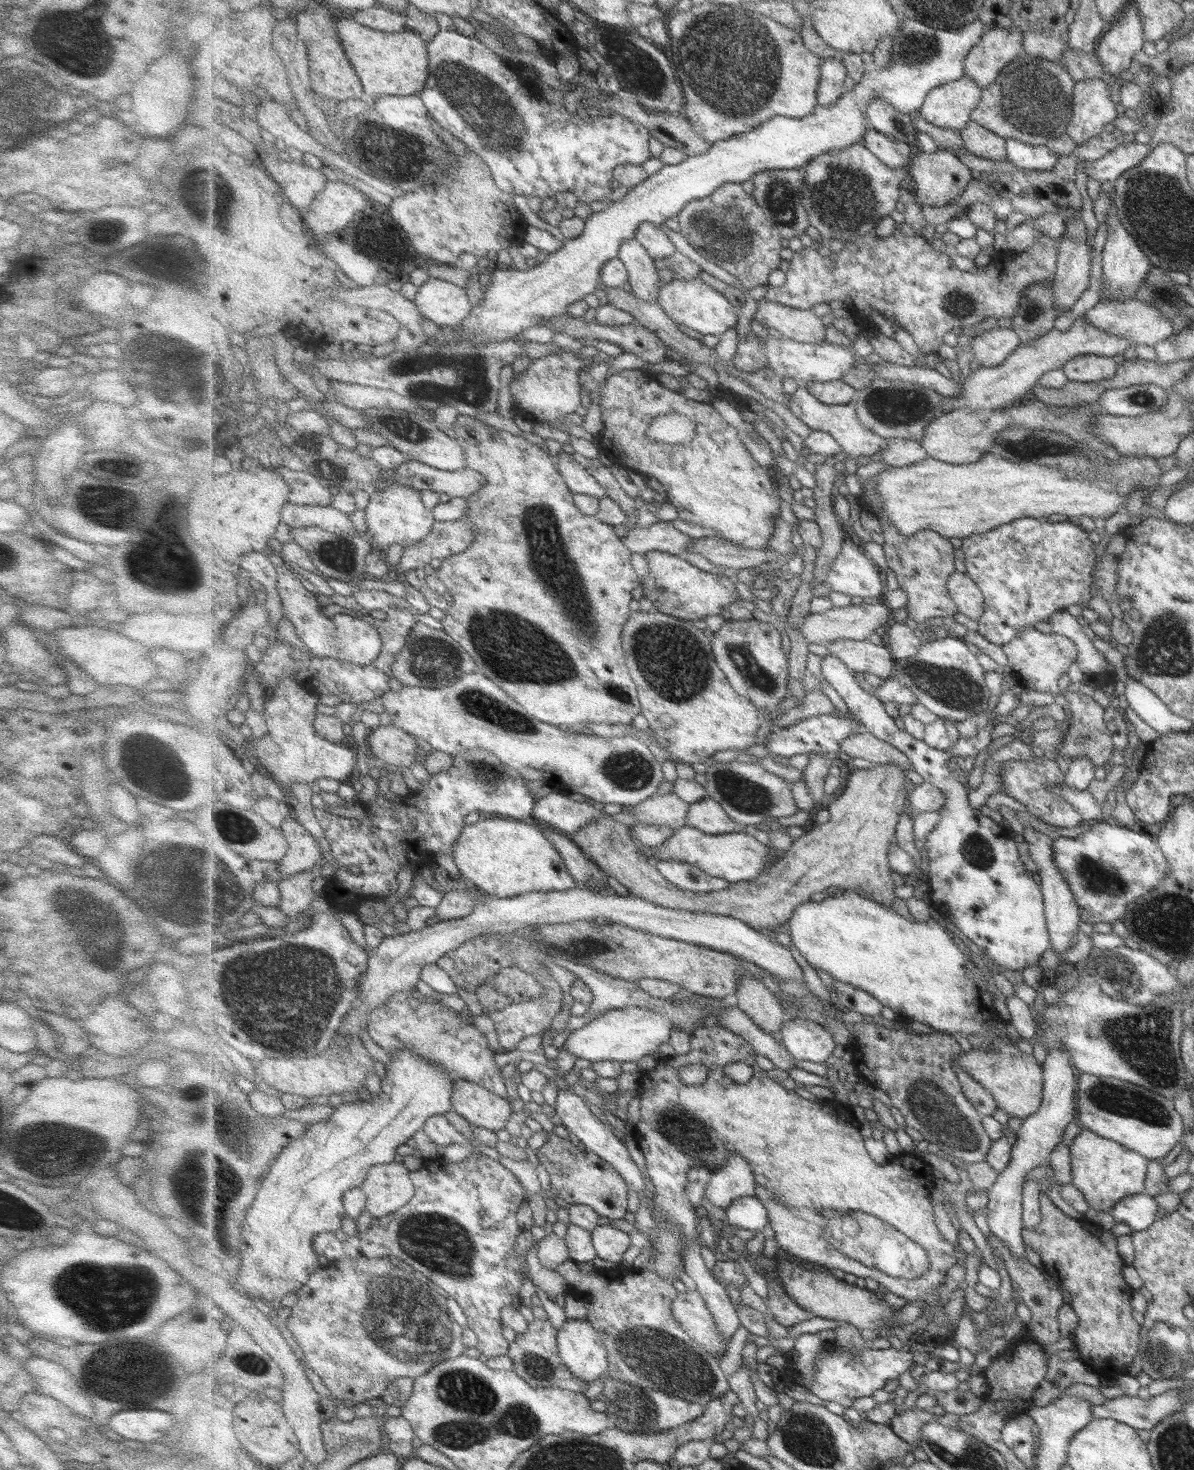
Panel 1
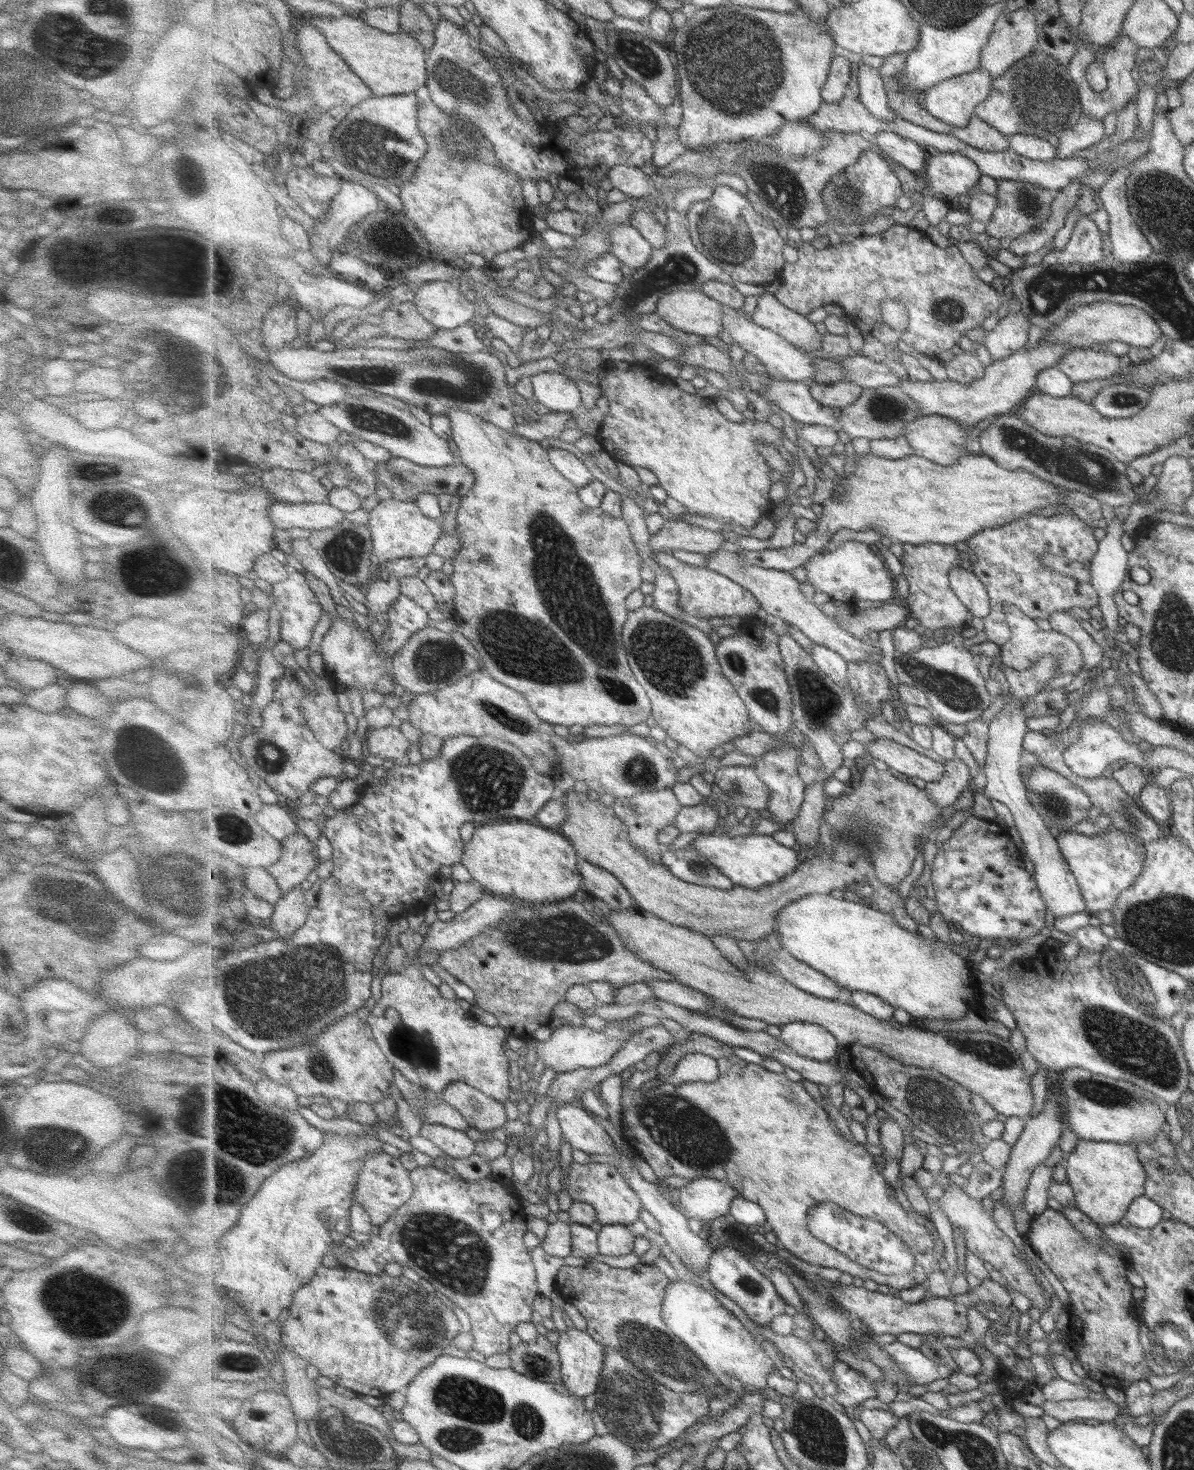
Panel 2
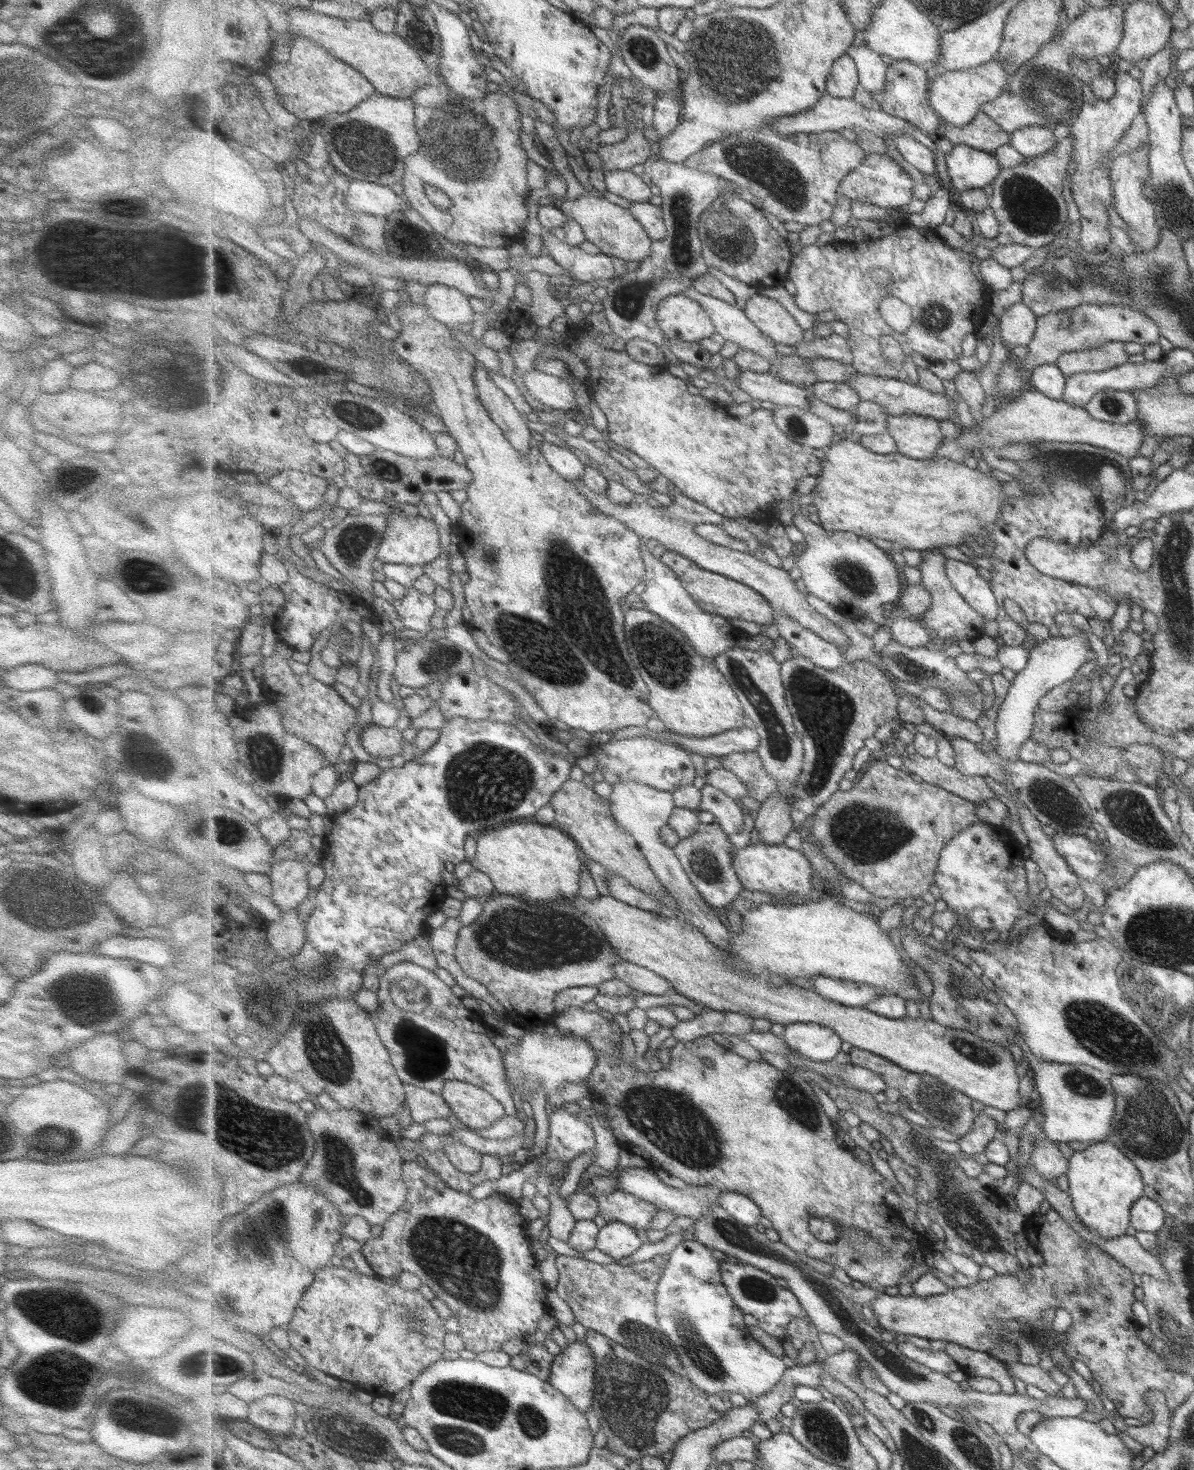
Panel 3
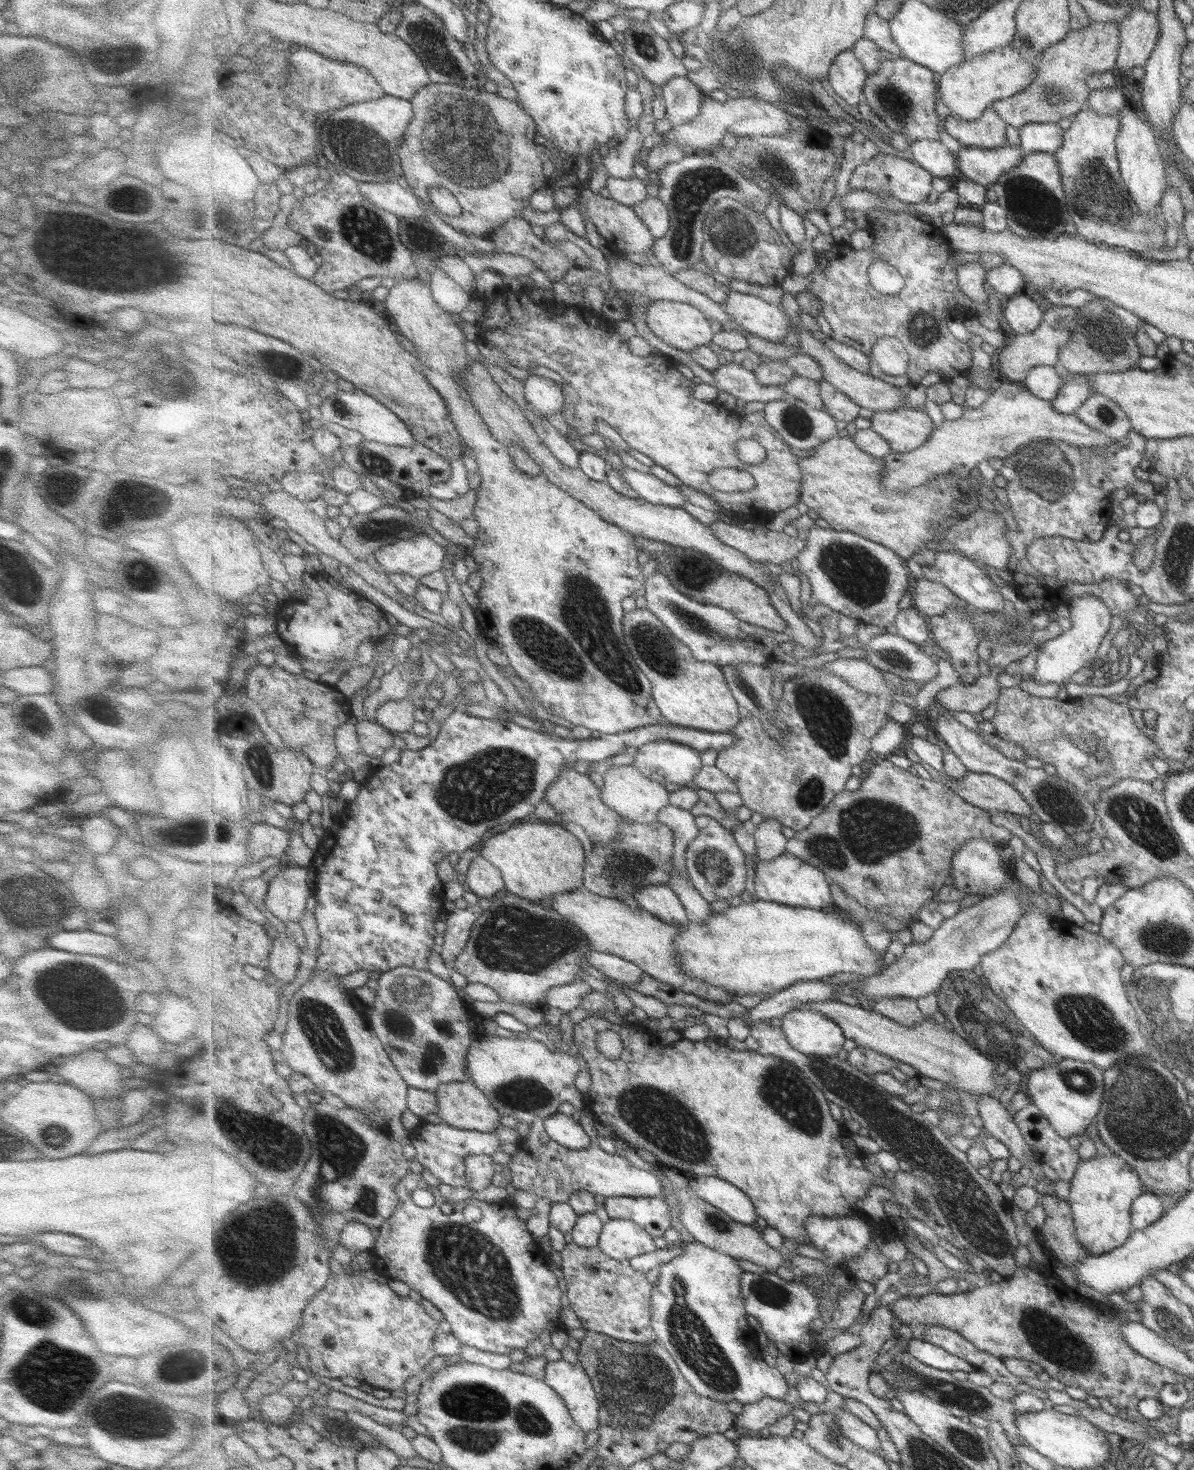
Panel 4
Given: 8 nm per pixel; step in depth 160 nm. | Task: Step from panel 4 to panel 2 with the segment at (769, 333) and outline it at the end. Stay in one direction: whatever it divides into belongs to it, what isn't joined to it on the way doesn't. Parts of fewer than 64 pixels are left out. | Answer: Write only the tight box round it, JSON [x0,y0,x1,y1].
[751,292,823,353]

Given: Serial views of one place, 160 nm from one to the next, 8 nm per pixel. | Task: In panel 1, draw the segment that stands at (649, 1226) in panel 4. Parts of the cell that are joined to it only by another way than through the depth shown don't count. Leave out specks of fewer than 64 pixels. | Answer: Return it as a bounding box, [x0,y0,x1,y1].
[536,1135,629,1220]

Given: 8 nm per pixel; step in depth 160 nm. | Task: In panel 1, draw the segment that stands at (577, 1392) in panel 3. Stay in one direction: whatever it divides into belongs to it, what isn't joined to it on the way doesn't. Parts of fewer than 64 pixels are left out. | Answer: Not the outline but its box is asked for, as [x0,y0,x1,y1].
[558,1319,608,1384]

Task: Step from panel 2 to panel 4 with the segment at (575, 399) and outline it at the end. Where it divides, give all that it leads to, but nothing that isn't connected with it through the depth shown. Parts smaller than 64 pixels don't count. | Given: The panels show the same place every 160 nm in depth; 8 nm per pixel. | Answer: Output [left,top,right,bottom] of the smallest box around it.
[523,375,566,418]

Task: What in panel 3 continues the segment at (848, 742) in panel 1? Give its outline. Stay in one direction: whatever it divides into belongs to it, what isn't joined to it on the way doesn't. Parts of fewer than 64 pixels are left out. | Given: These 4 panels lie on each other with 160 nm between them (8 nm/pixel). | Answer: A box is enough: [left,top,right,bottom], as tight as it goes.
[901,754,998,804]

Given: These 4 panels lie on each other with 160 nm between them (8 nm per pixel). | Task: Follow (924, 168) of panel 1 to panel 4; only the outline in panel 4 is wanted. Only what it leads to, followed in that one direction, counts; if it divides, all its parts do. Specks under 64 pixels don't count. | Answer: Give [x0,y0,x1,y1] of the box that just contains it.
[956,145,1026,188]

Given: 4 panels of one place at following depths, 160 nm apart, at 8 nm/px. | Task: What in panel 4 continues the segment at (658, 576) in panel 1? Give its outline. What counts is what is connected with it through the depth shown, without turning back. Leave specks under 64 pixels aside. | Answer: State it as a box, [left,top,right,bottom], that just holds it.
[636,537,787,633]

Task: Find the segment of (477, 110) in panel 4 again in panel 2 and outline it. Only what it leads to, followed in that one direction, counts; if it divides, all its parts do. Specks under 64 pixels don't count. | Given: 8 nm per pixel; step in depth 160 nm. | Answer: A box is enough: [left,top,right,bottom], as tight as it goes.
[400,101,535,264]

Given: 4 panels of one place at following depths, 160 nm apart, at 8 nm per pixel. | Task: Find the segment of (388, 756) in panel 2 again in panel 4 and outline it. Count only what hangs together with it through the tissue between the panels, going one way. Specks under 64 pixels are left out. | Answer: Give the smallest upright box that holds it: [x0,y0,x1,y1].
[357,720,395,759]

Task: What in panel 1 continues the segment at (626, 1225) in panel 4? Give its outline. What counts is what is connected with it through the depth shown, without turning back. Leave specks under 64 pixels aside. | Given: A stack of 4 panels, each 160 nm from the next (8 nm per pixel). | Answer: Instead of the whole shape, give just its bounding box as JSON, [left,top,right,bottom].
[592,1226,631,1265]

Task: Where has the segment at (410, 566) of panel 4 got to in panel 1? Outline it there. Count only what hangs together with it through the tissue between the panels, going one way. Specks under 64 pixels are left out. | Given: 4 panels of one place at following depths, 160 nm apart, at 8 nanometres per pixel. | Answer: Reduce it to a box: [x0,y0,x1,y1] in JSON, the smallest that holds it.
[366,484,436,551]

